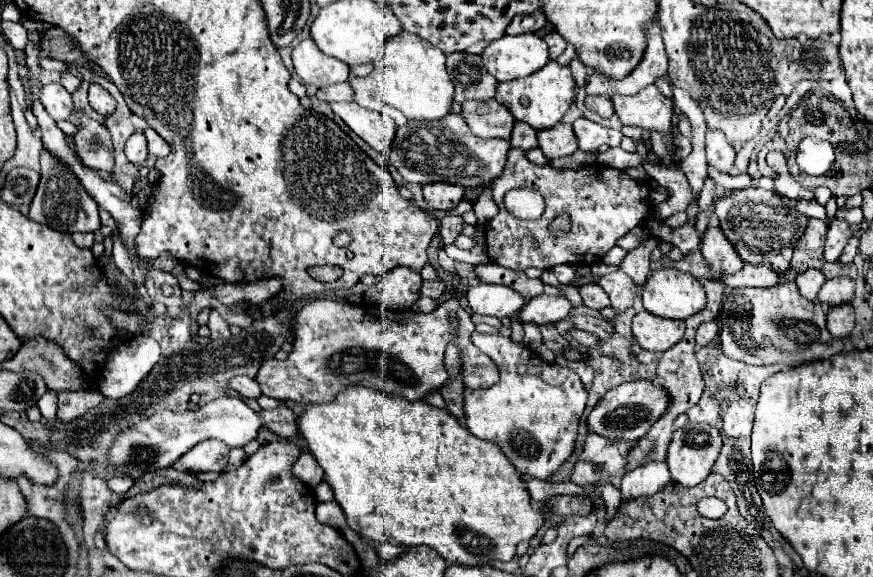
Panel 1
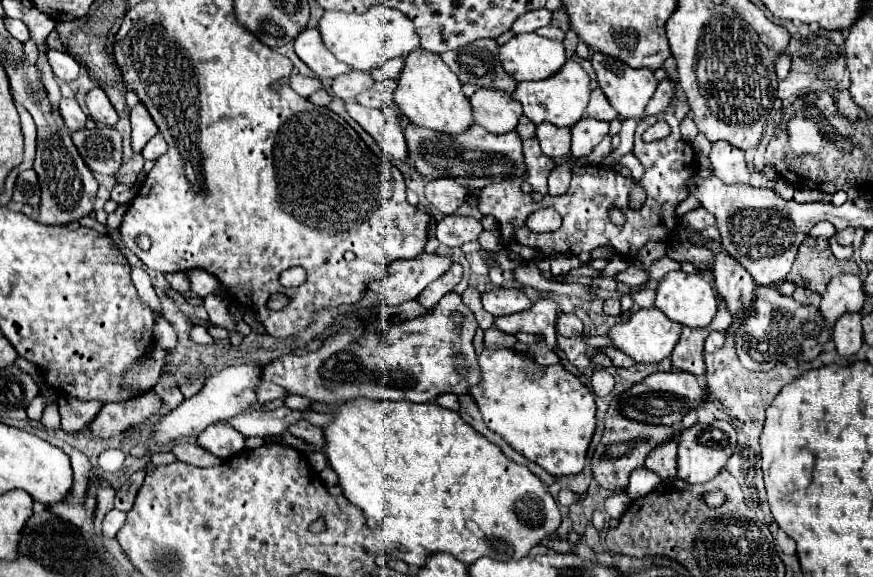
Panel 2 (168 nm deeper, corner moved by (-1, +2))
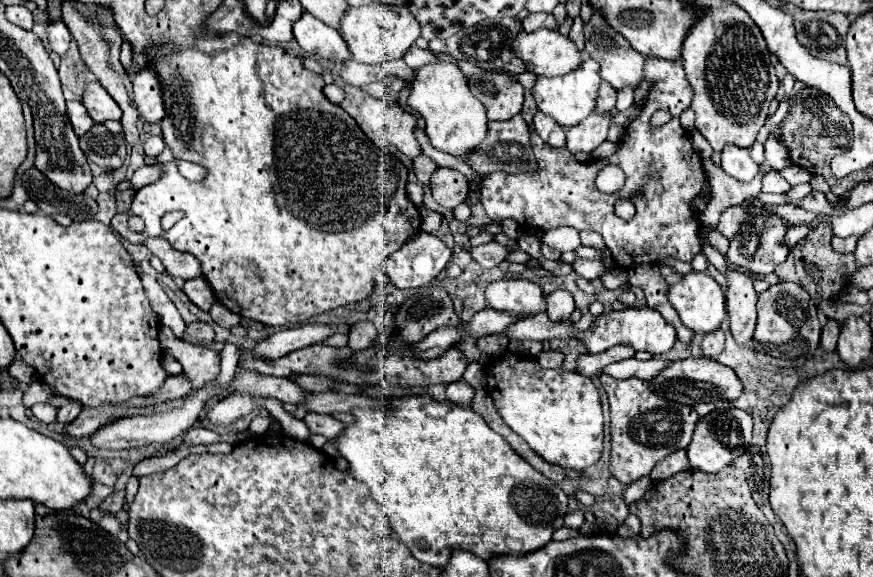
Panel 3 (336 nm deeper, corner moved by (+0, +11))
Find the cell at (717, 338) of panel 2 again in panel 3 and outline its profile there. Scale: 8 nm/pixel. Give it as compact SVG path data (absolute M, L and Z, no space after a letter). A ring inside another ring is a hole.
M716 330L716 332L704 334L700 348L702 348L702 352L704 352L706 358L718 356L724 350L724 332L722 330Z

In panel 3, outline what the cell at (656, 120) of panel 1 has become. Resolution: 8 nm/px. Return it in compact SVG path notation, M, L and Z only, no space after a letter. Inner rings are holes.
M594 12L590 22L584 26L584 36L586 36L586 52L600 64L600 78L604 82L608 82L614 90L622 90L624 86L632 88L638 86L638 82L644 78L646 58L636 50L632 50L630 44L618 32L612 32L612 28L604 24L604 18L598 12Z

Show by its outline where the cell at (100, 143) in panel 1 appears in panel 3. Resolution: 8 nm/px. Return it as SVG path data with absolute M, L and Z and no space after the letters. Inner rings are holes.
M94 124L90 132L80 136L80 148L86 158L106 170L116 170L126 158L126 144L122 134L112 134L106 126Z

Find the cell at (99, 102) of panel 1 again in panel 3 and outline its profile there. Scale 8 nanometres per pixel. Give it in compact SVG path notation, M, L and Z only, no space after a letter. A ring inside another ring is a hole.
M96 80L84 84L84 106L94 122L120 120L120 116L122 116L118 104L112 100L112 96Z

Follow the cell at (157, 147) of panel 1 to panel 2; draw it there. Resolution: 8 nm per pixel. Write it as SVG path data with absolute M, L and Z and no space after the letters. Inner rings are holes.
M157 133L157 135L143 147L141 155L143 155L145 159L159 159L165 151L167 151L167 143L165 143L165 139L161 137L161 133Z

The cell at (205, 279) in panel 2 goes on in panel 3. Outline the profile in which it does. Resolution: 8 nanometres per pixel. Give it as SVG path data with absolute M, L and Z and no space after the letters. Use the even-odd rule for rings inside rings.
M148 238L146 248L162 260L162 264L170 276L182 278L182 280L192 280L192 278L202 276L200 262L192 254L174 250L164 238Z

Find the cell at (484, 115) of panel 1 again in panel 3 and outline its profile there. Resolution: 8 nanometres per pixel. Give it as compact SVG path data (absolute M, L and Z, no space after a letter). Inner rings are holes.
M486 74L468 80L470 92L484 104L488 120L508 120L522 108L524 88L504 74Z

